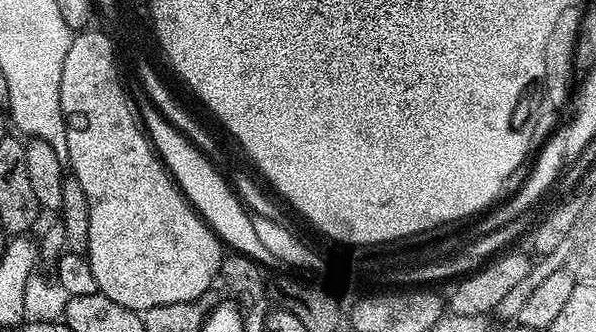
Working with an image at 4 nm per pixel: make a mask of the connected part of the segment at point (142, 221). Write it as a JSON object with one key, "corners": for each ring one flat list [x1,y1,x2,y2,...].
{"corners":[[87,28,71,37,68,56,64,56,64,72,60,72,60,108,66,121,66,143,68,144,66,158,69,169,74,169,71,170,72,176,76,180,80,180,80,188,84,188,84,196,88,196,88,204,90,205,86,250,92,264,92,272,96,276,96,284,101,294,108,296,108,300,116,300,116,304,124,304,124,308,132,308,141,312,148,308,156,308,160,304,191,302,194,298,200,297,217,276,218,268,222,265,224,257,224,246,218,235,210,229,209,225,196,213,194,207,186,201,173,177,163,166,162,160,158,157,145,129,140,125,135,107,132,102,130,106,129,100,126,99,126,90,122,87,121,82,123,79,115,70,111,69,111,51,111,42,102,35,98,28]]}

